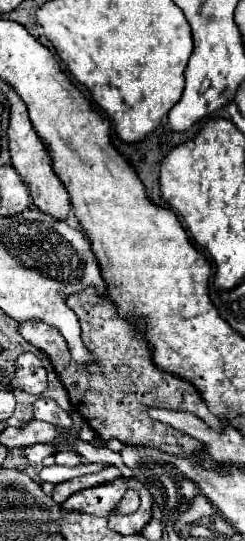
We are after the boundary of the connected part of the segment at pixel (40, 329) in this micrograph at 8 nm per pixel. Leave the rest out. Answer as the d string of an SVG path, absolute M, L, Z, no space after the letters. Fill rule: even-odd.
M86 289L82 293L68 297L68 307L80 317L82 341L88 347L88 351L94 355L96 363L92 365L74 363L66 347L66 341L62 341L62 335L58 333L58 329L50 325L30 323L30 321L26 325L20 323L20 335L48 355L48 359L54 365L54 371L58 373L60 381L68 391L70 405L74 407L76 413L80 413L86 419L86 423L96 431L96 435L104 441L118 439L124 445L154 447L174 457L186 457L192 461L196 461L196 455L200 453L202 469L220 469L222 465L206 455L204 445L200 441L148 415L150 407L170 409L170 411L190 411L196 417L200 417L206 425L222 425L222 421L218 421L216 415L208 413L208 407L204 405L196 387L180 377L172 377L164 373L152 363L146 341L140 337L140 333L134 329L130 321L118 315L108 295L98 297L94 289Z

